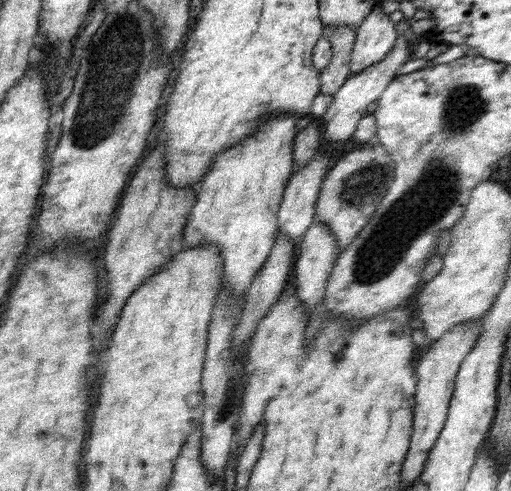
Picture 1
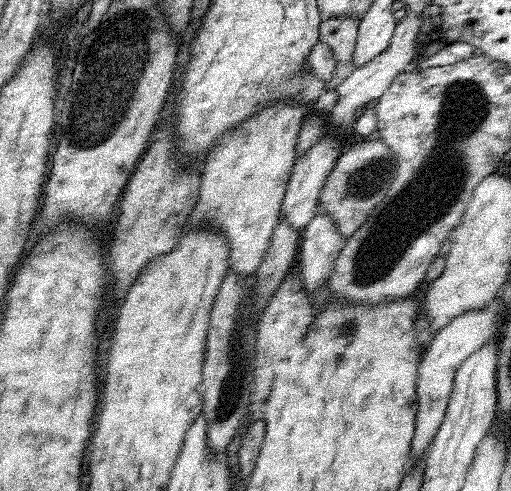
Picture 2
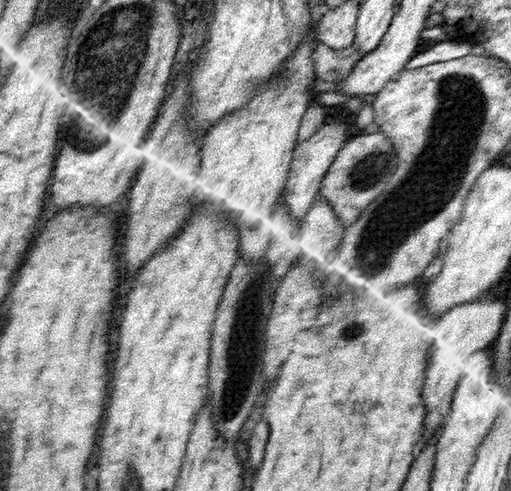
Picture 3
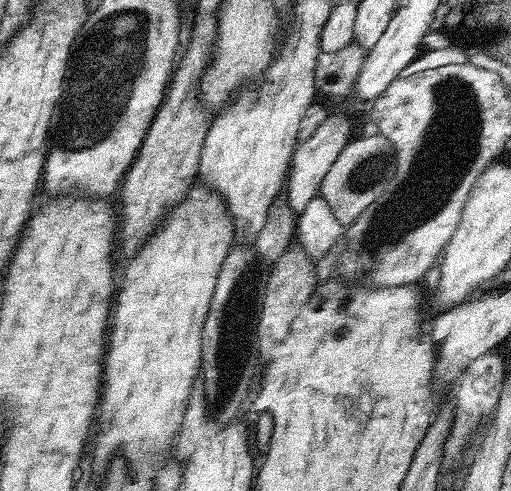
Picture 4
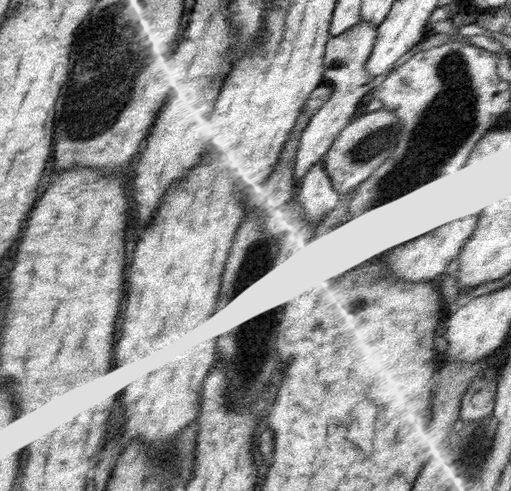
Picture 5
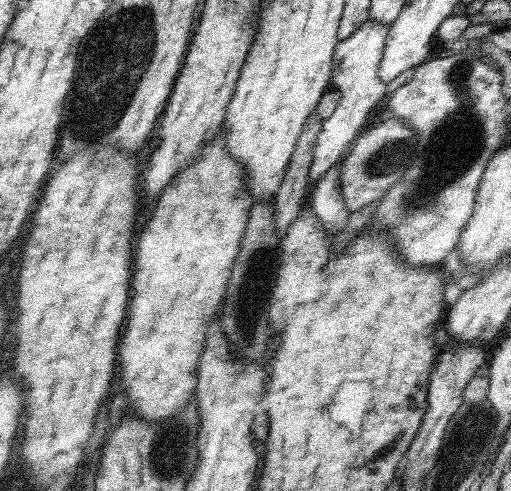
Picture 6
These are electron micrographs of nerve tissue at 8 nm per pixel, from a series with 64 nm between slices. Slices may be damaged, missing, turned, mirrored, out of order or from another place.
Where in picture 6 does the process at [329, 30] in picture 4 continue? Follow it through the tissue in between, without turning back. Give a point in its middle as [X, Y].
[359, 5]

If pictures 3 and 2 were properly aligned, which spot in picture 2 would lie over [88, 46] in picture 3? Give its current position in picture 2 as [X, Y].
[92, 49]

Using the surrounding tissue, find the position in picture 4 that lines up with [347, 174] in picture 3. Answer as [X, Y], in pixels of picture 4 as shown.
[343, 181]

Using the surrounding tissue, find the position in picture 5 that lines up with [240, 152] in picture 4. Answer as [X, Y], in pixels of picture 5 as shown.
[240, 134]

